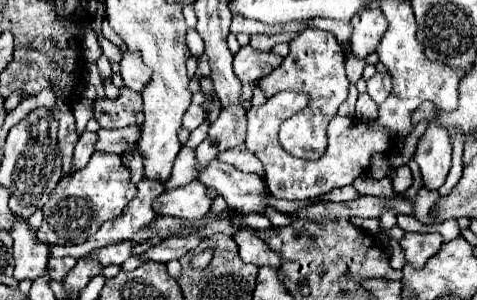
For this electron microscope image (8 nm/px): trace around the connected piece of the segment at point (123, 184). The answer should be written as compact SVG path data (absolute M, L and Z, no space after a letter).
M94 152L90 162L76 172L58 182L48 204L42 208L44 220L36 236L44 244L68 246L86 242L88 236L94 234L106 220L120 216L124 206L136 196L136 186L130 180L130 168L122 162L120 154Z

